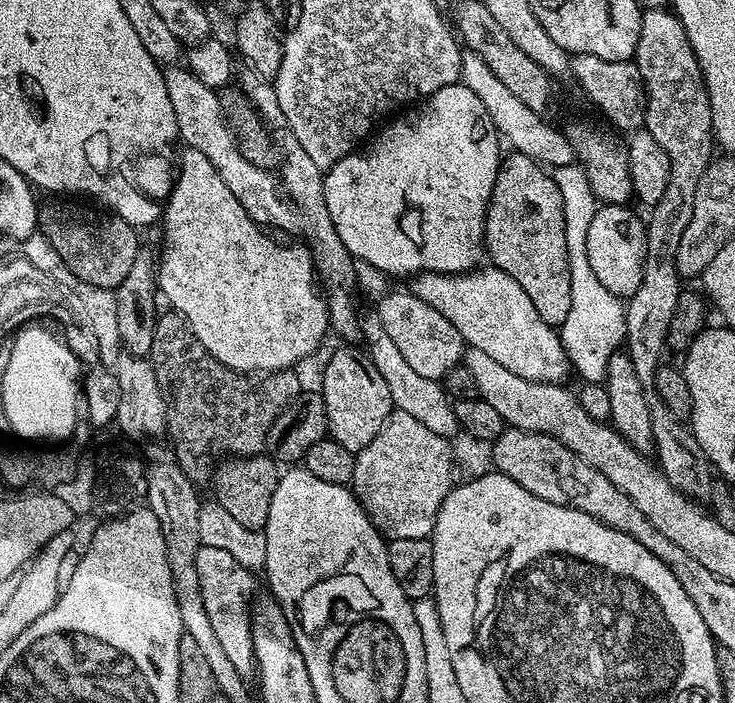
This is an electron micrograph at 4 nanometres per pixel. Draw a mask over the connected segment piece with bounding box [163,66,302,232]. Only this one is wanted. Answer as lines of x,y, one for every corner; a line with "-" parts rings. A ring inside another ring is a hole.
168,66
163,69
166,82
166,94
170,94
170,102
174,105
174,118
179,139
189,148
199,150
205,158
218,170
222,182
230,189
230,194
242,202
246,214
256,224
272,228
281,228
284,232
292,232
301,227
300,213
296,205
284,195
282,185
269,169
254,166
254,162
246,162
242,158
242,150
236,148
230,130
222,118
222,106
217,89
206,86
194,78
194,74
184,66

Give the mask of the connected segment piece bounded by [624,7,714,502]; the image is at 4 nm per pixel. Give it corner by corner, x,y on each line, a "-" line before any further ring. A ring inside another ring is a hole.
649,8
641,15
638,46
634,57
636,68
644,80
644,122
643,127
666,150
666,158
670,158
670,182
666,185
666,194
657,204
651,205
652,217
647,217
646,258
643,264
642,285
635,294
629,297
625,305
626,330
624,331
624,348
637,371
638,382
646,394
646,406
650,406
650,430
654,445
654,460
664,477
683,496
689,496
697,502
708,502
712,498
714,487
714,469
706,458
702,446
698,446
698,438
692,433
691,427
685,421
678,419
674,412
662,402
656,392
656,374
661,367
662,354
666,352
671,315
674,314
678,298
682,291
682,278
677,274
678,244
682,234
686,232
687,223
694,214
694,194
698,191
698,181
702,174
706,174
706,166
714,159
714,137
712,135
712,115
710,114
710,100
704,89
704,75
696,61
696,56
690,46
690,38
686,38
686,30
676,13
663,8

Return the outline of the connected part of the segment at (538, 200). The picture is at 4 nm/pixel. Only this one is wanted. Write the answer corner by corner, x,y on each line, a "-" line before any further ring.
512,152
501,159
484,219
484,247
487,259
492,259
489,261
495,267
510,274
510,278
514,278
514,282
518,282
518,286
526,290
530,302
534,302
534,310
542,314
542,322
553,326
566,322
566,313
570,311
570,262
566,254
566,222
562,214
562,194
551,171
546,170
540,161
531,160
521,152

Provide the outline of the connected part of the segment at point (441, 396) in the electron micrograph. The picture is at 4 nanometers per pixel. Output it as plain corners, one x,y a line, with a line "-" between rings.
372,314
362,324
362,340
366,345
366,351
374,366
378,366
378,374
382,374
382,379
386,382
386,387
390,389
392,407
397,412
410,414
422,426
434,430
434,434
445,438
452,438
455,432
461,431
460,423
456,417
456,410
453,401
444,390
443,383
430,378
422,378
422,374
417,374
406,362
405,356
394,346
390,334
386,334
386,326
382,326
379,316

